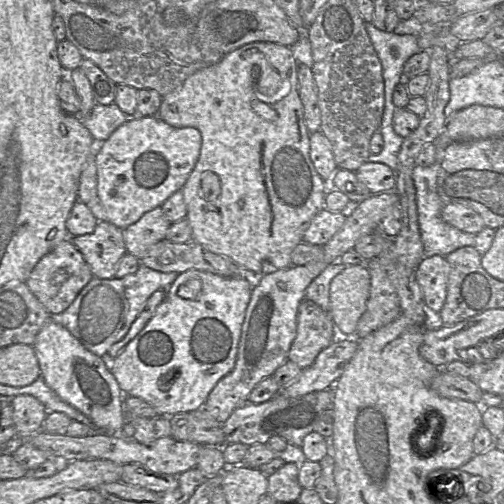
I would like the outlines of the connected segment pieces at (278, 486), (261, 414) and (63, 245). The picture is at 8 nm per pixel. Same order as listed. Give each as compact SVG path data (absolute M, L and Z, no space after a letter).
M299 455L288 457L287 462L275 473L268 476L268 491L277 502L300 497L303 490L298 481L300 463L305 459Z
M327 388L298 398L289 398L278 393L261 404L246 402L236 408L224 422L225 445L233 443L246 446L267 444L272 436L278 435L288 442L292 451L298 452L305 436L314 431L315 422L324 410L331 407L333 400L334 389Z
M71 238L57 244L31 271L26 285L51 315L61 314L94 277L81 252Z

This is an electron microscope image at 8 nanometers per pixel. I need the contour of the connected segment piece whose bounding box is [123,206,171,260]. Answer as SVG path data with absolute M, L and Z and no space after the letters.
M162 206L145 213L137 222L123 229L127 252L140 260L151 246L166 239L170 226Z

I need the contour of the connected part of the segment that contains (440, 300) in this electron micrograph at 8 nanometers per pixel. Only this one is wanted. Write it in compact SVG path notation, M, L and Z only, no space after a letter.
M434 255L424 258L415 273L426 307L439 313L447 296L449 264L446 257Z

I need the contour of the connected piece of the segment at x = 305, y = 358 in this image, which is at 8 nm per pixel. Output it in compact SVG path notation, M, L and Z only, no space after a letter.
M304 299L297 313L297 334L290 347L288 360L301 369L311 366L318 354L333 341L349 340L351 335L336 337L336 328L329 312L311 300Z

